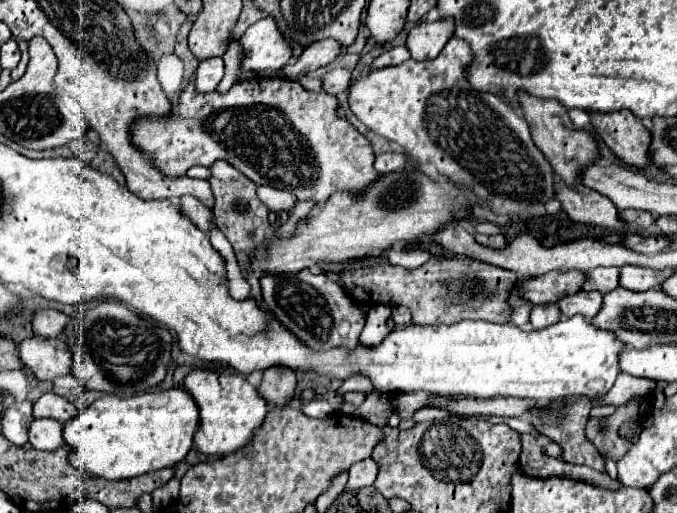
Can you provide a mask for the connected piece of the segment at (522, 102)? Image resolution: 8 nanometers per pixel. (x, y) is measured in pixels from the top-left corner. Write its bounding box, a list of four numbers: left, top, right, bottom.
[518,94,598,184]

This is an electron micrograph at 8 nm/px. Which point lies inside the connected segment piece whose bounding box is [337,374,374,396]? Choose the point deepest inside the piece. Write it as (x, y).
(358, 383)

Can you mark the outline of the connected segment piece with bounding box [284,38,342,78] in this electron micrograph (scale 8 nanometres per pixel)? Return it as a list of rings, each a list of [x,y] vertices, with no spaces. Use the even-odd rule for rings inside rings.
[[[328,38],[324,42],[316,42],[316,44],[310,44],[304,54],[298,58],[296,64],[292,66],[286,66],[284,68],[284,74],[288,78],[296,78],[296,76],[304,76],[308,74],[310,70],[318,70],[326,64],[330,64],[338,54],[342,52],[342,44]]]

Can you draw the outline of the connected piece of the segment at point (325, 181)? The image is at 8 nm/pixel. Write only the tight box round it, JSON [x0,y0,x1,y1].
[130,76,378,204]

